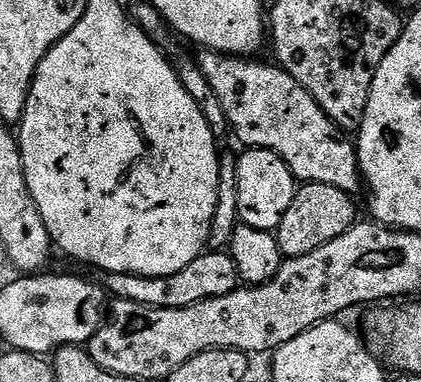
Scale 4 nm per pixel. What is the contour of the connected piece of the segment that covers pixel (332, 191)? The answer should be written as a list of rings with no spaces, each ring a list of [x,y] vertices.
[[[303,184],[296,187],[293,202],[274,231],[284,257],[289,260],[301,258],[305,254],[313,254],[313,250],[321,250],[325,242],[341,238],[341,234],[345,234],[357,222],[355,204],[351,200],[354,200],[352,193],[337,190],[337,186]]]

